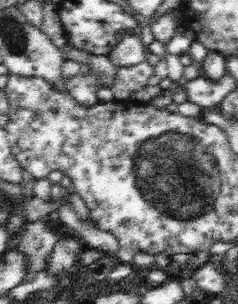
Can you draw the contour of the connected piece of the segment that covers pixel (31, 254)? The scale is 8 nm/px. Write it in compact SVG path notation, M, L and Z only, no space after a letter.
M48 220L27 222L17 245L19 251L28 255L28 272L25 281L33 280L38 271L45 268L48 255L60 237L47 224Z

